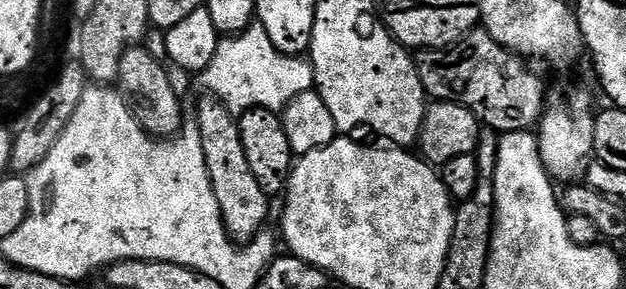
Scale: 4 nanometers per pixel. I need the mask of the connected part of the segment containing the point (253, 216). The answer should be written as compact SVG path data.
M204 97L197 103L195 122L199 137L203 141L203 153L207 173L211 177L211 189L215 189L215 201L219 201L219 213L227 233L234 243L244 245L266 230L269 219L270 196L263 193L255 173L251 173L251 164L247 162L247 153L243 149L243 137L238 116L230 111L224 101L217 97Z

